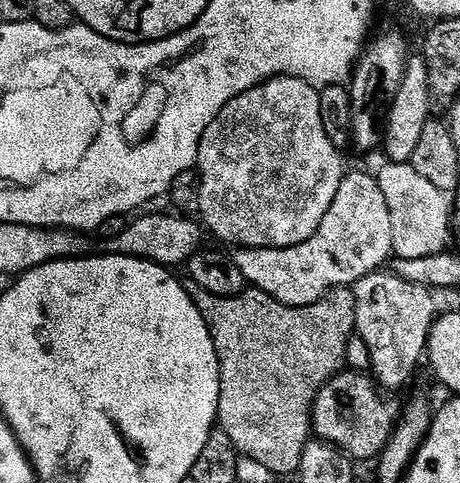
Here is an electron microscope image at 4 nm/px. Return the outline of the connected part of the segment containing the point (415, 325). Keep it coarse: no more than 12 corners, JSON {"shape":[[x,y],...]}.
{"shape":[[392,273],[359,280],[356,334],[386,392],[416,373],[434,292]]}

